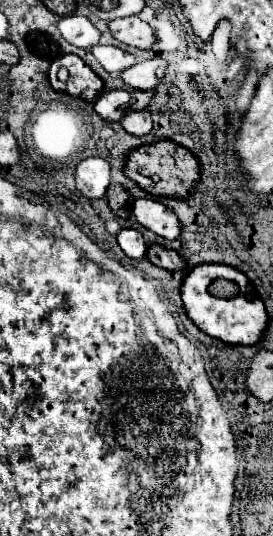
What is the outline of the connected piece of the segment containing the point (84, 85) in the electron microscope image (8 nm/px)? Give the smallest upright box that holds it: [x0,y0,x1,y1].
[48,55,104,101]

